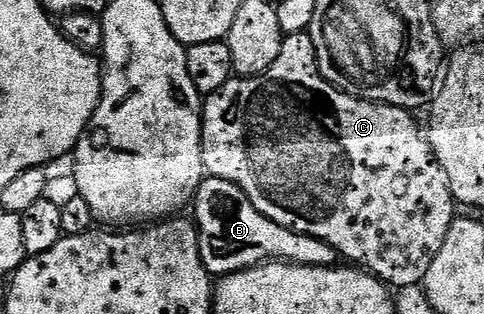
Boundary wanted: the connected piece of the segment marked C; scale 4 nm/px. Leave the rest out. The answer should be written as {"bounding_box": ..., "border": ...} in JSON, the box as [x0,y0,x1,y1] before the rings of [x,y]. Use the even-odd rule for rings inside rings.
{"bounding_box":[200,33,457,288],"border":[[[311,33],[287,35],[282,44],[282,52],[278,52],[278,60],[266,68],[264,74],[255,74],[253,78],[234,76],[218,92],[207,95],[202,102],[200,120],[200,143],[202,144],[202,164],[205,171],[213,178],[230,180],[241,192],[274,224],[282,224],[282,228],[290,228],[295,234],[314,236],[330,248],[334,248],[341,259],[347,260],[353,267],[366,270],[379,278],[381,282],[392,288],[401,286],[420,286],[426,272],[430,272],[430,264],[434,264],[434,256],[442,252],[442,244],[450,232],[454,219],[457,217],[457,203],[452,196],[442,168],[432,157],[432,145],[428,143],[425,131],[415,122],[409,111],[397,106],[383,106],[380,102],[364,102],[331,86],[323,76],[316,63],[316,53]]]}

